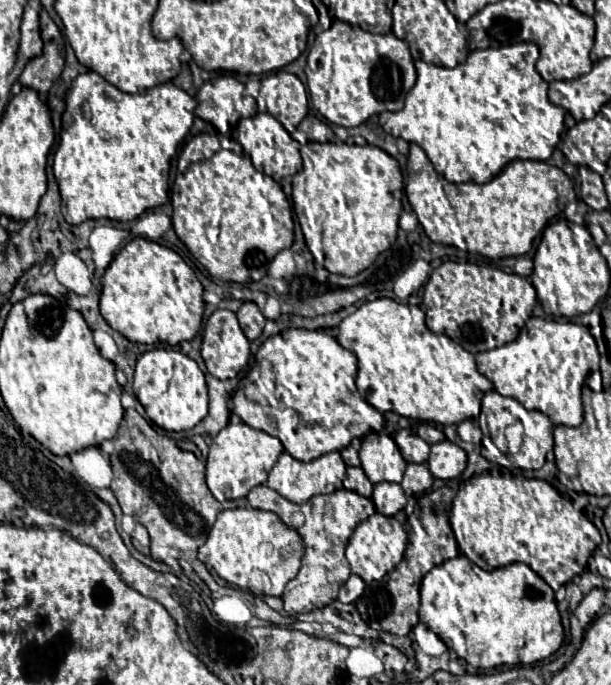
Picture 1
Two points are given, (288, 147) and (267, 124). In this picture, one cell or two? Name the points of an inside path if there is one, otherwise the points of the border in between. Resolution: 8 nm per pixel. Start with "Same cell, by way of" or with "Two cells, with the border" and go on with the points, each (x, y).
Same cell, by way of (285, 147), (279, 134)

